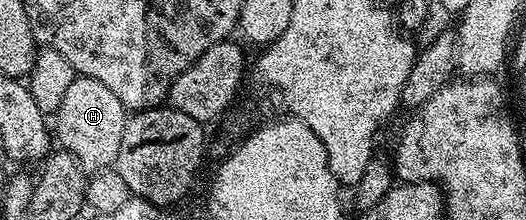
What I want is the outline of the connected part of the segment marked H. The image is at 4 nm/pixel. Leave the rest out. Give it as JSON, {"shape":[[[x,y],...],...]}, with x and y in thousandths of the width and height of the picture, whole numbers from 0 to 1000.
{"shape":[[[143,345],[137,382],[129,382],[129,418],[114,455],[114,491],[99,536],[99,591],[106,614],[112,668],[144,718],[156,786],[169,800],[215,759],[228,691],[228,618],[236,618],[236,582],[243,505],[221,432],[190,364]]]}

